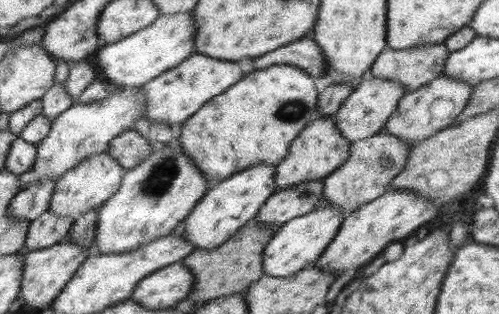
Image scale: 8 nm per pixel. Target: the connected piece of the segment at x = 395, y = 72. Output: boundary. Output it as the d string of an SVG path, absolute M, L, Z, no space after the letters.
M443 42L399 51L387 47L370 69L375 78L400 82L413 92L434 78L443 76L449 54Z

